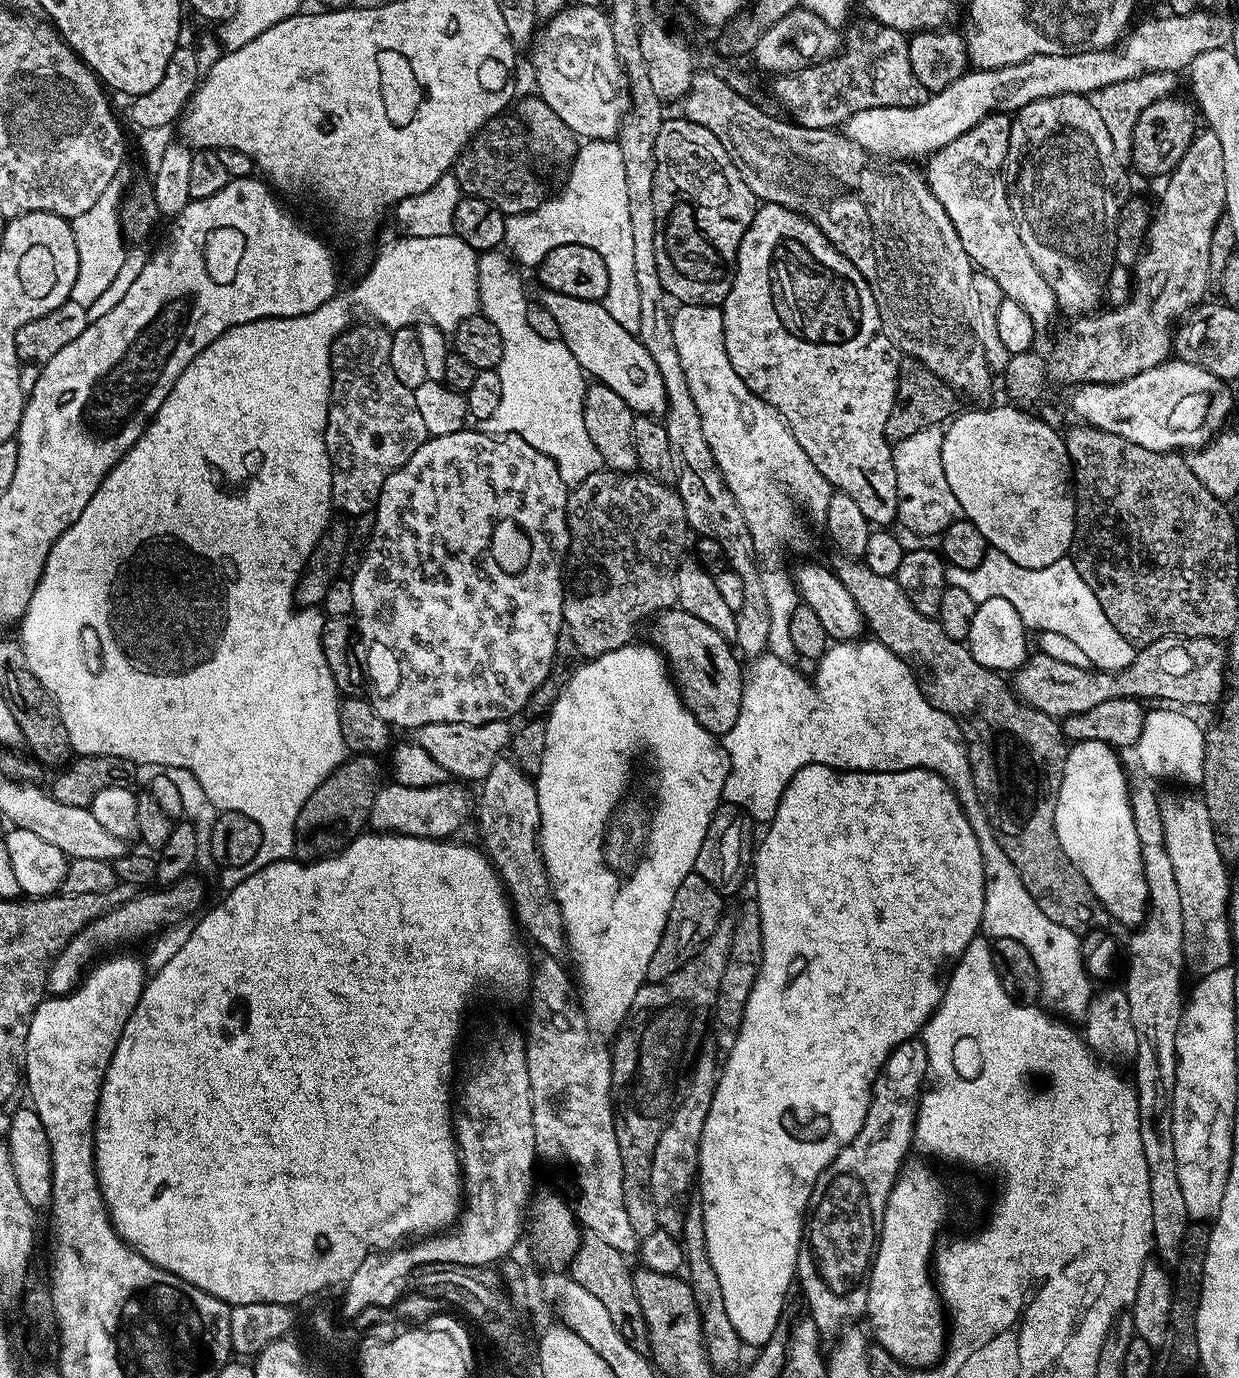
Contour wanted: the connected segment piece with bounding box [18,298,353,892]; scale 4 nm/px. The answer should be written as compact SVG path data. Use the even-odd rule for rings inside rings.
M333 298L333 299L331 299L331 300L327 300L327 302L325 302L325 303L324 303L324 304L323 304L323 306L322 306L322 307L320 307L320 308L319 308L319 309L318 309L318 310L314 310L314 311L313 311L313 312L311 312L311 313L310 313L310 314L306 314L306 315L305 315L305 316L295 316L295 317L294 317L294 318L278 318L278 317L277 317L277 316L271 316L271 317L270 317L270 318L269 318L269 319L268 319L268 320L255 320L255 321L254 321L254 322L246 322L246 323L245 323L245 324L239 324L239 325L238 325L238 326L234 326L234 327L233 327L233 328L231 328L231 330L229 330L229 331L228 331L228 332L224 332L224 333L222 333L222 334L221 334L221 336L220 336L220 337L218 337L218 339L216 339L216 340L215 340L215 341L214 341L214 342L210 342L210 346L206 346L206 350L202 350L202 354L198 354L198 358L194 358L194 362L190 362L190 366L186 366L186 370L182 370L182 374L181 374L181 375L180 375L180 377L179 377L179 378L178 378L178 382L174 382L174 386L173 386L173 387L172 387L172 389L171 389L171 390L170 390L170 394L169 394L169 395L168 395L168 397L167 397L167 398L166 398L166 402L162 402L162 403L161 403L161 404L160 404L160 408L159 408L159 410L158 410L158 411L157 411L157 412L155 412L155 414L154 414L154 415L153 415L153 417L152 417L152 419L151 419L151 420L149 420L149 422L148 422L148 424L147 424L147 426L146 426L146 427L144 427L144 433L142 433L142 434L141 434L141 436L140 436L140 437L139 437L139 438L138 438L138 442L134 442L134 446L130 446L130 450L129 450L129 451L128 451L128 453L126 453L126 454L125 454L125 455L124 455L124 457L122 457L122 459L120 459L120 461L119 461L119 462L117 462L117 464L113 464L113 465L111 465L111 467L109 467L109 469L108 469L108 472L107 472L107 473L106 473L106 474L105 474L105 476L104 476L104 480L103 480L103 481L102 481L102 483L101 483L101 484L100 484L100 485L99 485L99 486L98 486L98 490L97 490L97 491L96 491L96 493L95 493L95 494L94 494L94 496L93 496L93 497L92 497L92 498L90 498L90 499L89 499L89 500L88 500L88 501L87 501L87 502L86 502L86 506L85 506L85 507L84 507L84 508L81 508L81 510L80 510L80 516L79 516L79 517L77 517L77 518L76 518L76 519L73 519L73 521L72 521L72 523L71 523L71 524L69 524L69 525L67 525L67 528L66 528L66 529L65 529L65 531L64 531L64 532L63 532L63 533L62 533L62 535L61 535L61 536L60 536L60 537L59 537L59 538L58 538L58 542L54 542L54 546L53 546L53 547L52 547L52 549L51 549L51 550L50 550L50 554L49 554L49 555L48 555L48 557L47 557L47 558L46 558L46 562L45 562L45 563L44 563L44 569L43 569L43 570L42 570L42 574L41 574L41 575L40 575L40 581L39 581L39 582L38 582L38 586L37 586L37 587L36 587L36 589L35 589L35 590L34 590L34 594L33 594L33 595L32 595L32 597L31 597L31 598L30 598L30 604L29 604L29 605L28 605L28 609L27 609L27 610L26 610L26 614L25 614L25 615L24 615L24 618L23 618L23 620L21 620L21 621L19 621L19 624L18 624L18 629L19 629L19 628L20 628L20 632L21 632L21 634L20 634L20 633L19 633L19 635L20 635L20 636L21 636L21 637L24 637L24 636L36 636L36 635L38 635L38 634L39 634L39 632L45 632L45 636L40 636L40 637L38 637L38 638L37 638L37 640L27 640L27 639L26 639L26 638L25 638L25 637L24 637L24 639L21 639L21 640L20 640L20 645L21 645L21 646L22 646L22 650L23 650L23 651L24 651L24 653L25 653L25 654L26 654L26 662L30 662L30 670L34 670L34 678L38 678L38 682L42 682L42 686L43 686L43 687L44 687L44 688L45 688L45 690L46 690L46 691L48 691L48 692L49 692L49 694L51 694L51 695L52 695L52 697L53 697L53 698L54 698L54 702L55 702L55 703L56 703L56 705L57 705L57 706L58 706L58 710L59 710L59 711L60 711L60 713L61 713L61 714L62 714L62 722L63 722L63 723L64 723L64 725L65 725L65 726L66 726L66 734L67 734L67 735L68 735L68 737L69 737L69 738L70 738L70 742L71 742L71 743L72 743L72 750L73 750L73 753L75 753L75 755L76 755L76 756L121 756L121 757L122 757L122 758L123 758L123 760L127 760L127 761L128 761L128 763L129 763L129 765L132 765L132 766L136 766L136 764L157 764L157 766L158 766L158 767L156 767L156 768L157 768L157 769L160 769L160 770L165 770L165 769L166 769L166 768L168 768L168 767L181 767L181 768L183 768L183 769L187 769L187 770L190 770L190 772L191 772L191 774L194 774L194 776L195 776L195 777L196 777L196 778L198 778L198 782L200 782L200 783L201 783L201 784L202 784L202 788L203 788L203 790L206 790L206 796L207 796L207 798L209 798L209 800L210 800L210 802L211 802L211 803L212 803L212 804L213 804L213 805L214 805L214 806L215 806L215 808L216 808L216 809L219 809L219 811L220 811L220 812L237 812L237 813L238 813L238 814L246 814L246 818L250 818L250 819L251 819L251 820L253 820L253 821L254 821L254 822L258 822L258 826L259 826L259 827L260 827L260 830L261 830L261 832L262 832L262 842L261 842L261 844L260 844L260 845L259 845L259 846L258 846L258 854L257 854L257 855L256 855L256 856L255 856L255 857L254 857L254 858L253 858L253 859L252 859L252 860L251 860L251 861L250 861L250 862L246 862L246 866L240 866L240 867L228 867L228 868L225 868L225 867L223 867L223 868L222 868L222 869L221 869L221 870L220 870L220 872L221 872L221 874L220 874L220 884L221 884L221 886L222 886L222 887L223 887L223 888L224 888L224 889L223 889L223 891L226 891L226 892L229 892L229 891L232 891L232 890L233 890L233 889L235 889L235 888L237 888L237 887L238 887L238 886L239 886L239 885L240 885L240 884L241 884L241 883L242 883L242 882L244 882L244 881L245 881L245 880L246 880L246 878L250 878L250 875L251 875L251 874L254 874L254 873L255 873L255 872L257 872L257 871L258 871L258 870L259 870L259 868L264 868L264 867L266 867L266 865L268 865L268 864L272 864L272 863L273 863L273 862L274 862L274 861L276 861L276 860L286 860L286 859L289 859L289 857L291 857L291 856L292 856L292 855L293 855L293 852L294 852L294 849L295 849L295 846L296 846L296 823L297 823L297 822L298 822L298 814L299 814L299 813L300 813L300 811L301 811L301 810L302 810L302 806L306 806L306 798L310 798L310 794L314 794L314 790L318 790L318 786L319 786L319 785L320 785L320 784L321 784L321 782L322 782L322 781L324 781L324 779L325 779L325 778L326 778L326 777L328 777L328 776L329 776L329 775L330 775L330 773L331 773L331 772L333 772L333 771L334 771L334 770L335 770L335 769L336 769L336 768L337 768L337 766L339 766L339 764L342 764L342 763L344 763L344 761L345 761L345 759L346 759L346 749L345 749L345 747L344 747L344 739L343 739L343 738L342 738L342 726L341 726L341 725L340 725L340 706L341 706L341 703L342 703L342 693L340 693L340 692L339 692L339 690L338 690L338 689L336 689L336 683L335 683L335 682L334 682L334 674L333 674L333 673L332 673L332 671L331 671L331 670L330 670L330 666L329 666L329 665L328 665L328 663L327 663L327 662L326 662L326 654L325 654L325 653L324 653L324 647L323 647L323 646L322 646L322 630L323 630L323 629L324 629L324 622L325 622L325 619L326 619L326 616L325 616L325 613L324 613L324 612L323 612L323 611L321 611L321 609L320 609L320 608L319 608L319 607L314 607L314 608L301 608L301 607L299 607L299 606L298 606L298 605L297 605L297 602L296 602L296 586L297 586L297 584L299 584L299 582L300 582L300 575L301 575L301 574L302 574L302 573L304 573L304 568L305 568L305 567L306 567L306 565L307 565L307 564L308 564L308 559L309 559L309 558L310 558L310 554L311 554L311 553L312 553L312 551L313 551L313 550L314 550L314 546L315 546L315 545L316 545L316 544L317 544L317 542L318 542L318 541L319 541L319 540L320 540L320 539L321 539L321 538L322 538L322 534L323 534L323 533L324 533L324 532L326 532L326 531L327 531L327 530L328 530L328 525L329 525L329 523L330 523L330 517L328 517L328 515L330 515L330 514L331 514L331 515L333 515L333 512L334 512L334 509L333 509L333 507L332 507L332 478L333 478L333 475L334 475L334 469L333 469L333 467L332 467L332 460L331 460L331 459L330 459L330 457L329 457L329 456L328 456L328 451L327 451L327 450L326 450L326 442L325 442L325 441L324 441L324 431L325 431L325 430L326 430L326 422L327 422L327 421L328 421L328 406L329 406L329 404L331 404L331 403L332 403L332 350L333 350L333 347L334 347L334 345L335 345L335 343L336 343L336 341L337 341L337 339L338 339L338 337L339 337L339 335L340 335L340 333L341 333L341 332L343 332L343 331L345 331L345 329L347 329L347 328L348 328L348 327L349 327L349 324L350 324L350 321L351 321L351 320L352 320L352 319L353 319L353 317L352 317L352 318L351 318L351 316L352 316L352 308L351 308L351 306L350 306L350 305L348 305L348 304L347 304L347 302L346 302L346 301L344 301L344 300L340 300L340 299L341 299L341 298Z

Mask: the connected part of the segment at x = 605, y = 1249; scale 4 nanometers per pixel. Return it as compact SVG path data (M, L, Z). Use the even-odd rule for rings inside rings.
M585 1231L580 1238L580 1245L576 1247L576 1253L570 1258L570 1275L582 1290L590 1290L606 1310L610 1310L610 1318L615 1322L621 1332L628 1334L640 1332L644 1319L642 1318L638 1298L632 1282L633 1269L628 1268L625 1253L614 1250L603 1238L598 1238L598 1234Z

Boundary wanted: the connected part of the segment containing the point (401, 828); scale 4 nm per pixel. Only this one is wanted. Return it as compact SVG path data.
M445 782L430 786L402 786L385 783L370 806L368 824L377 832L393 832L396 836L417 836L427 840L452 838L456 831L474 816L474 796L460 782Z

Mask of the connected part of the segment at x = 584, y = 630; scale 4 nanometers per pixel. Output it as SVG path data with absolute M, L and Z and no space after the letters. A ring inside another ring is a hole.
M601 470L590 474L582 483L575 485L568 494L568 559L564 569L564 622L566 632L572 635L576 648L585 652L585 657L601 656L610 650L618 650L622 646L633 643L636 627L657 614L667 612L677 607L676 602L676 569L680 567L682 557L685 555L684 543L690 537L688 519L680 501L680 493L675 487L667 483L653 480L650 476L633 474L631 472L613 472Z

